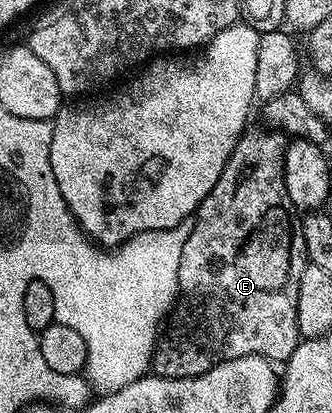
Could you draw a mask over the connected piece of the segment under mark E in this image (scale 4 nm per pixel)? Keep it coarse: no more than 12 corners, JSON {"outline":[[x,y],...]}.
{"outline":[[246,128],[192,218],[158,377],[284,363],[307,254],[287,137]]}

